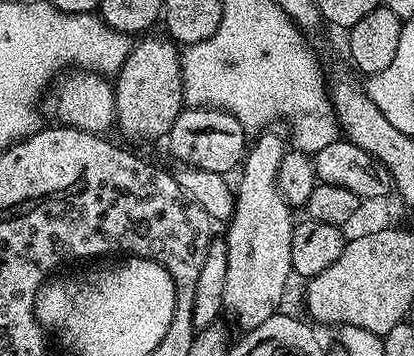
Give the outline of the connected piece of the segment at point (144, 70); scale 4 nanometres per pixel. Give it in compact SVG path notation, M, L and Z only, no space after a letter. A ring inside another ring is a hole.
M150 37L139 38L131 46L130 55L124 61L114 83L116 127L130 139L158 139L161 135L162 138L169 136L176 117L184 110L179 44L169 37L146 38Z

